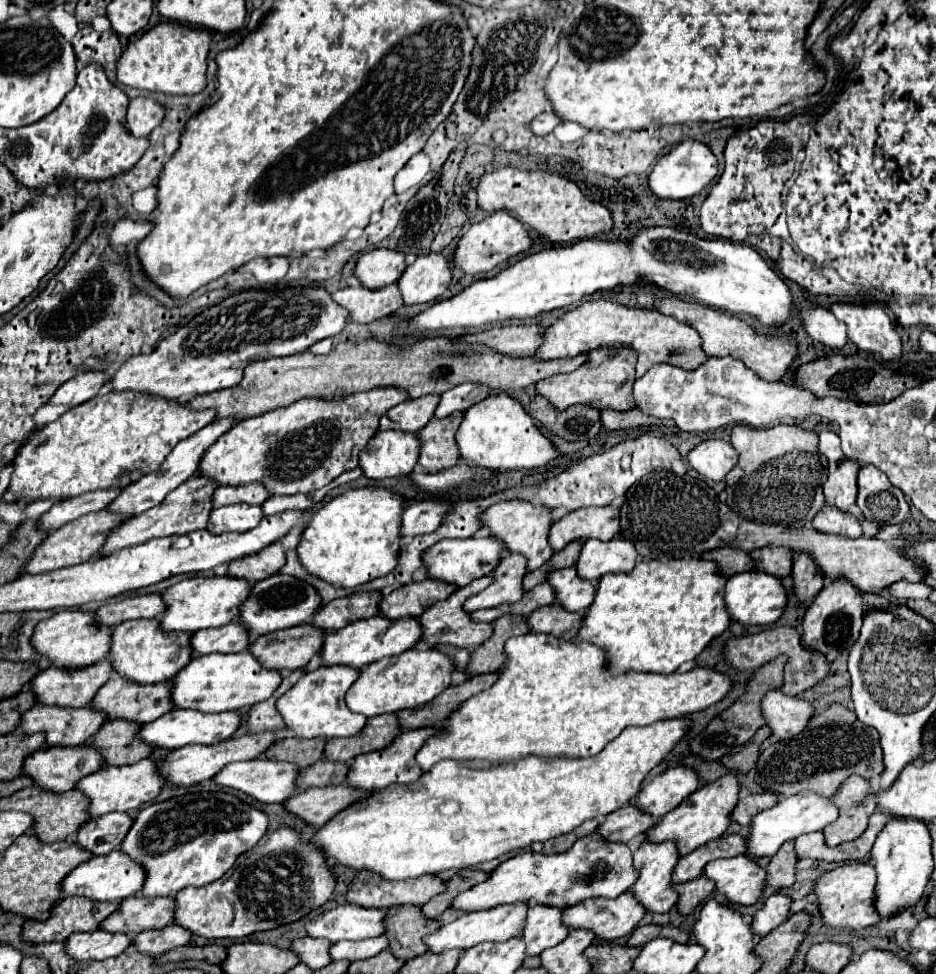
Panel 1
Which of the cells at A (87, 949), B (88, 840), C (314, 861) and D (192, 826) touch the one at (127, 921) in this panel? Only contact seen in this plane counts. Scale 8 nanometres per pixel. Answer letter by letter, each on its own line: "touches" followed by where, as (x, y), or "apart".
A: touches (116, 932)
B: apart
C: touches (174, 909)
D: touches (155, 896)

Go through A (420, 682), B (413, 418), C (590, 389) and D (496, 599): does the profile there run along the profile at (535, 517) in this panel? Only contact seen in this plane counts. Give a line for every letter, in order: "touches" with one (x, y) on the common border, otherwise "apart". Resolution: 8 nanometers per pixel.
A: apart
B: apart
C: apart
D: touches (521, 555)

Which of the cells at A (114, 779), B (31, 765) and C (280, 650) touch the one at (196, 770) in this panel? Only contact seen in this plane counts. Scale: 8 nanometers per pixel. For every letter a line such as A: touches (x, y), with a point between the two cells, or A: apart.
A: touches (161, 775)
B: apart
C: apart

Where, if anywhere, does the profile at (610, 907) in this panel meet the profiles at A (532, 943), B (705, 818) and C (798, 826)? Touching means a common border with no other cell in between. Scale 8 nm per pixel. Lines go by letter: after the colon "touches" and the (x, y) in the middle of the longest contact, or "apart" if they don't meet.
A: touches (563, 922)
B: apart
C: apart

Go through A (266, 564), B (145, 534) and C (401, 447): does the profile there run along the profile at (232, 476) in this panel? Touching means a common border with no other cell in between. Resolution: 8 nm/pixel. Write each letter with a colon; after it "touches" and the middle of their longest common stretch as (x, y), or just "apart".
A: apart
B: touches (209, 477)
C: touches (364, 446)

